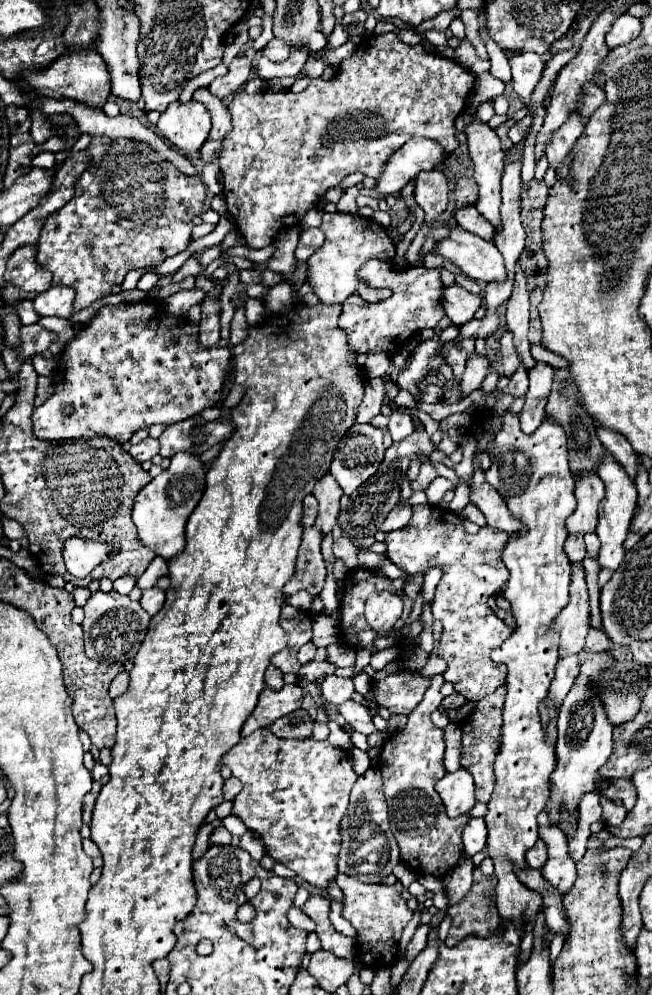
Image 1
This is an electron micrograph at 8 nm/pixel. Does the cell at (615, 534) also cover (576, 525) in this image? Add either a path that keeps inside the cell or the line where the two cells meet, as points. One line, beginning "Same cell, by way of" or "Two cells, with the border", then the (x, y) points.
Two cells, with the border (595, 532), (599, 520), (599, 505), (600, 502), (603, 501), (605, 496), (604, 481), (601, 481), (601, 478), (597, 475), (597, 473)

